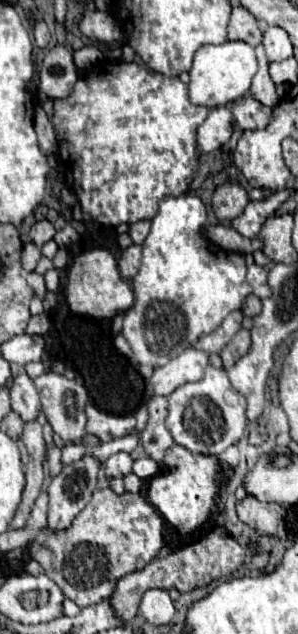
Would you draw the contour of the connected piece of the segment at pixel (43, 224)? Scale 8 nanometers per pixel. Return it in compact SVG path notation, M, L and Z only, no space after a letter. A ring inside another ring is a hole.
M39 220L33 224L33 228L29 230L29 236L31 240L37 244L37 246L43 246L47 240L53 240L55 236L55 228L49 220Z

